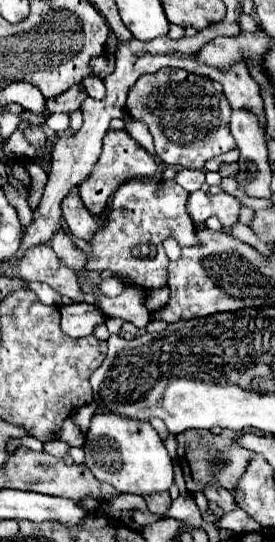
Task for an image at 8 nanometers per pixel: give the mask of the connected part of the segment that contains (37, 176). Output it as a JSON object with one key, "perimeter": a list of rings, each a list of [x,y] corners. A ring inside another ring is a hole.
{"perimeter":[[[27,163],[25,167],[31,175],[31,193],[33,193],[33,197],[29,197],[29,205],[31,205],[31,209],[35,209],[39,205],[39,199],[41,199],[45,181],[47,181],[47,173],[43,167],[39,167],[39,163]]]}

